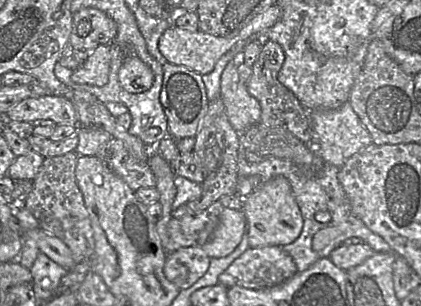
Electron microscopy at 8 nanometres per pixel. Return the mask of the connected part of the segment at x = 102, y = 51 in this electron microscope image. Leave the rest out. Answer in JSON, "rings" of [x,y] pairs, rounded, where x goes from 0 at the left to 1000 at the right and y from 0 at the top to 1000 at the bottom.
{"rings":[[[238,147],[188,222],[173,229],[169,271],[245,281],[257,265],[261,209],[261,154],[257,147]]]}

